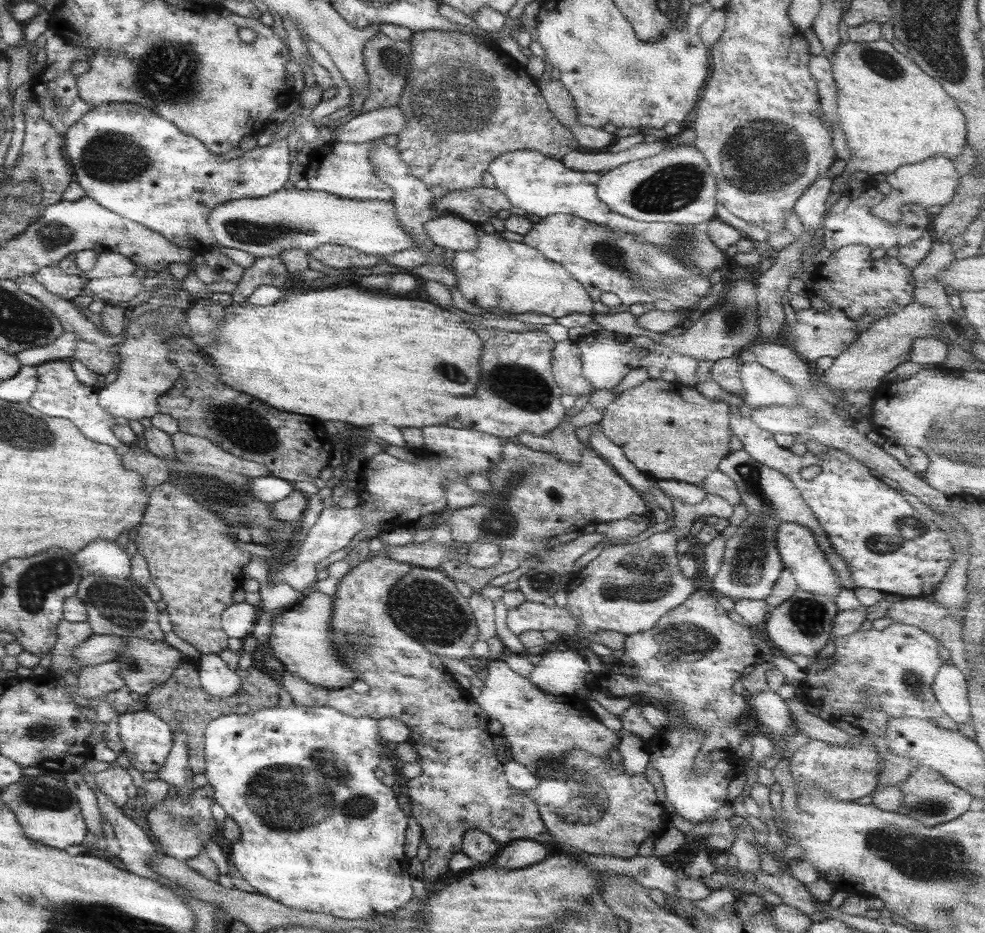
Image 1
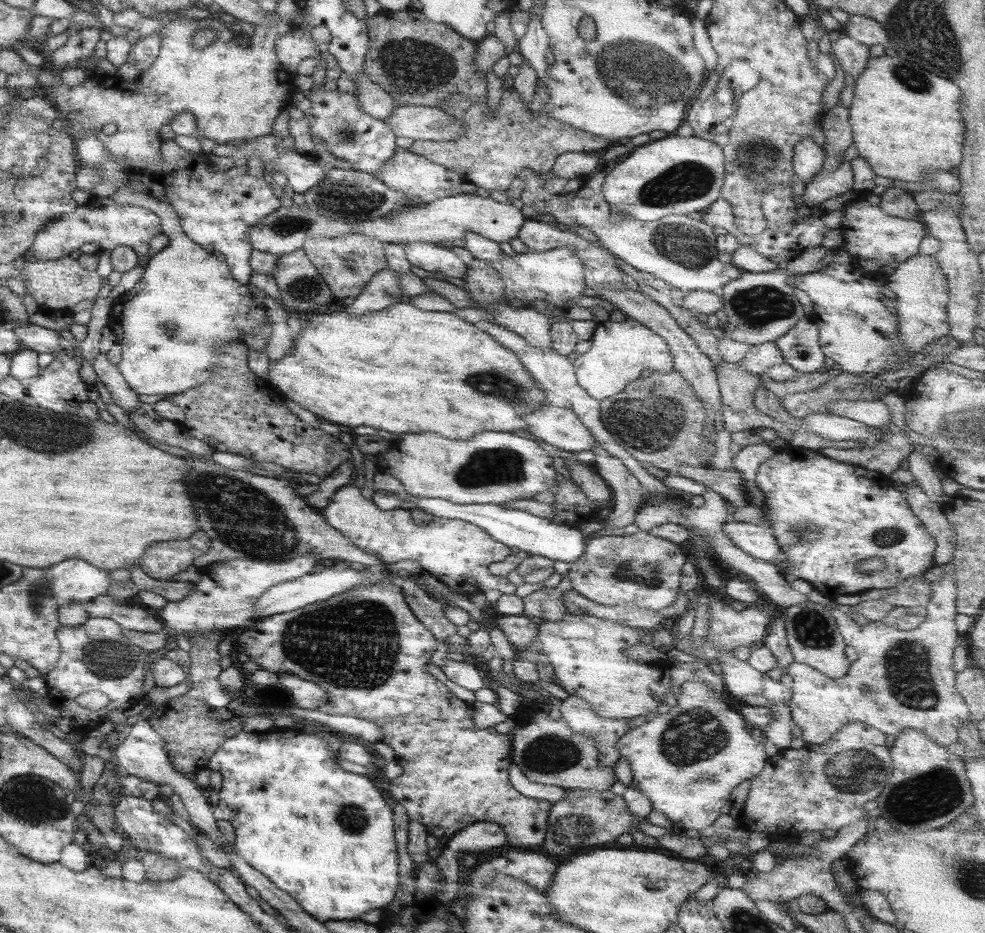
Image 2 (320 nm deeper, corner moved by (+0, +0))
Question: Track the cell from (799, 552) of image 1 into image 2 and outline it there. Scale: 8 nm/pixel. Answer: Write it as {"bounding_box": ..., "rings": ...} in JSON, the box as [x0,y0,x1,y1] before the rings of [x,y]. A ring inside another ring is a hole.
{"bounding_box":[721,521,780,564],"rings":[[[725,521],[721,525],[725,536],[739,550],[753,558],[778,564],[780,550],[766,522]]]}

